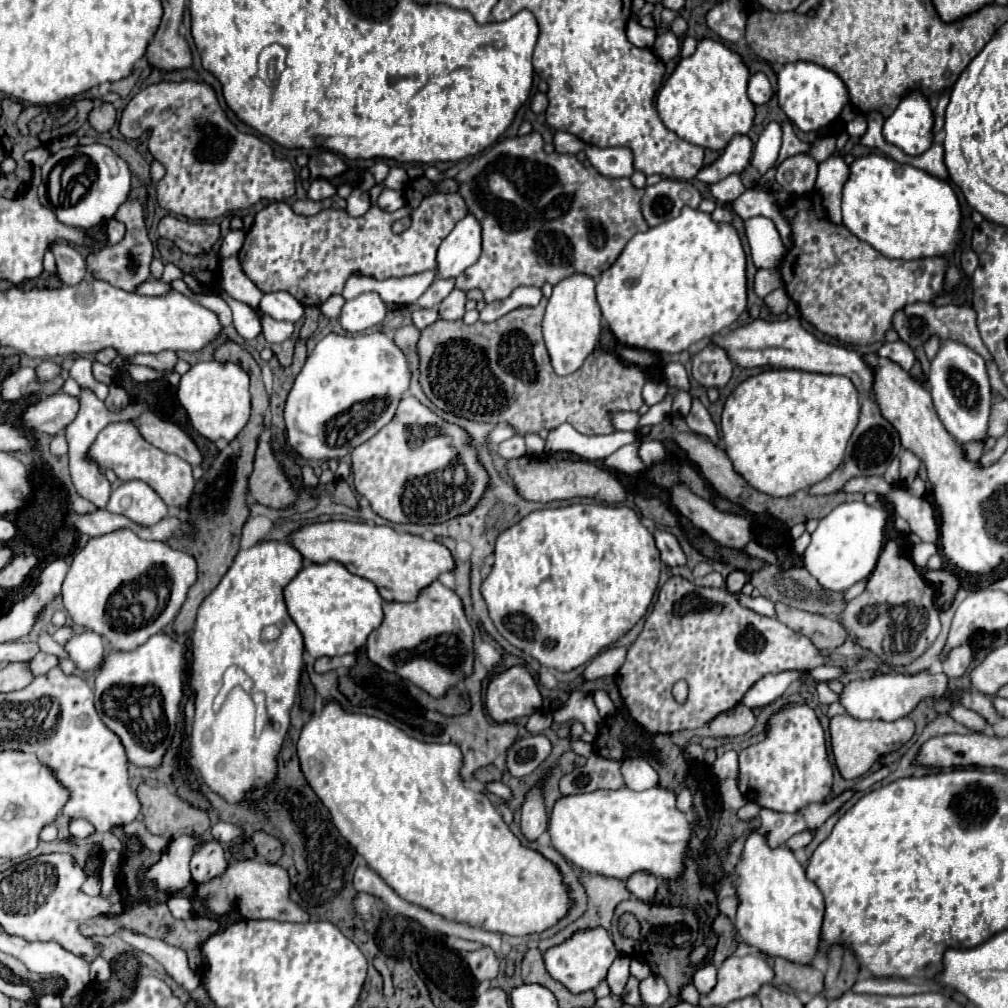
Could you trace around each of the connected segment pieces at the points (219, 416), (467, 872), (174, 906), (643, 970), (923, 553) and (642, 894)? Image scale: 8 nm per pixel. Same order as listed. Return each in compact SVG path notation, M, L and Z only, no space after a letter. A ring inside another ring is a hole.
M217 360L199 362L181 376L177 398L187 412L191 426L201 436L209 440L219 440L219 438L233 440L243 430L249 418L251 410L249 376L235 362L217 362Z
M327 702L321 710L321 714L313 714L307 726L301 732L301 738L297 742L297 752L301 760L301 770L315 790L315 794L321 798L321 802L327 806L331 820L335 822L335 828L343 834L347 842L365 858L365 862L407 902L421 906L433 914L443 916L445 920L453 922L465 922L469 926L481 926L487 932L499 932L499 934L509 934L509 936L527 936L535 932L545 932L553 928L561 918L567 916L571 910L571 890L563 882L561 870L547 860L541 852L531 850L521 844L521 840L511 832L511 828L503 822L501 814L497 808L489 802L489 798L483 792L473 792L463 786L459 778L459 768L461 768L461 750L455 744L427 744L419 742L399 728L391 726L389 722L383 722L379 718L371 718L365 714L349 714L343 712L343 708L337 702Z
M173 894L167 898L167 906L171 910L171 914L179 920L189 920L193 918L193 904L189 898L183 898L179 894Z
M633 958L631 960L631 974L637 978L637 980L645 980L647 976L651 976L651 968L647 962L639 960L639 958Z
M929 544L929 546L915 546L913 548L913 562L915 562L915 566L927 568L927 562L929 562L929 558L933 554L937 554L937 546L933 546L933 544Z
M635 872L627 880L627 888L631 890L631 894L645 900L645 902L653 900L655 890L659 888L659 884L661 884L661 880L653 874L649 874L649 872Z

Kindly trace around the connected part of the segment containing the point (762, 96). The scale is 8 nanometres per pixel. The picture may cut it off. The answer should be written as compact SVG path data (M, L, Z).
M757 72L749 78L749 88L747 88L747 94L749 94L749 100L757 106L761 104L767 104L769 98L773 96L773 88L771 88L771 82L769 78L763 74L763 72Z

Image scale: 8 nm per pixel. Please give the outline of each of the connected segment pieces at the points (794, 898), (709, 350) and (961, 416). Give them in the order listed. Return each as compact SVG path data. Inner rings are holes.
M751 830L745 836L741 860L731 874L737 890L739 906L735 928L741 938L763 954L783 956L791 962L809 964L819 950L819 936L823 924L823 894L807 880L805 868L797 862L787 846L771 848L767 834Z
M717 344L705 346L693 356L693 378L707 388L723 388L731 378L733 362L725 348Z
M943 342L939 354L931 362L929 392L931 392L931 378L933 378L933 406L943 426L961 444L983 442L987 438L987 424L993 408L993 388L989 384L985 360L977 352L959 342ZM955 352L965 352L965 354L955 360Z

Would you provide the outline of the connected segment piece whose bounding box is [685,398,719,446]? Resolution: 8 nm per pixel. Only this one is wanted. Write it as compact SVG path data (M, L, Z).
M693 398L691 412L689 412L689 416L687 416L685 420L687 420L687 426L689 426L693 432L707 436L715 446L719 446L717 426L715 426L715 422L711 420L711 416L709 416L707 408L705 408L697 398Z

